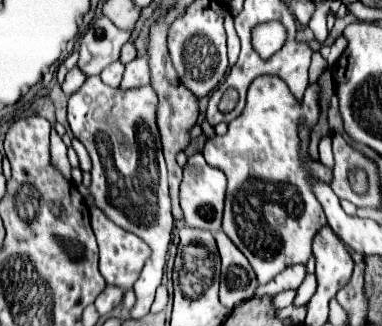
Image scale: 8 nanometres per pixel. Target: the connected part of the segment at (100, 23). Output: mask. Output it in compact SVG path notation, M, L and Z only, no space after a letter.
M96 17L90 29L80 37L80 61L78 67L86 75L100 75L104 67L120 59L120 49L128 43L132 31L116 27L106 17Z

